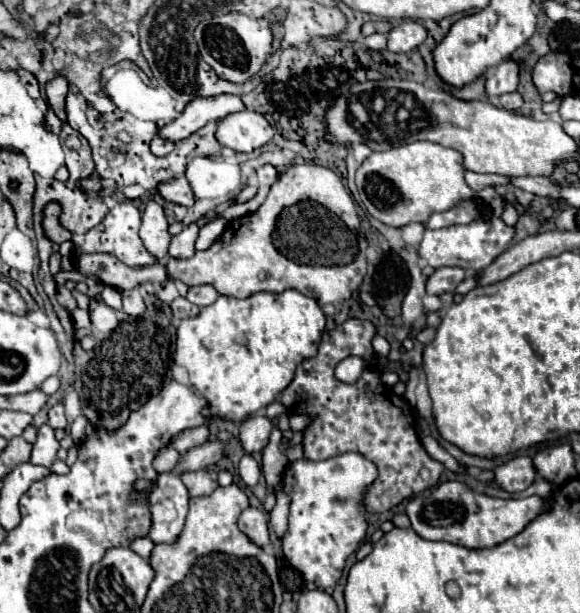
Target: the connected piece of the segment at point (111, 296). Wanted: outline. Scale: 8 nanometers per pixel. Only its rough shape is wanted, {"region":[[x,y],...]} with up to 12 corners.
{"region":[[105,287],[101,299],[121,309],[121,291],[115,287]]}

